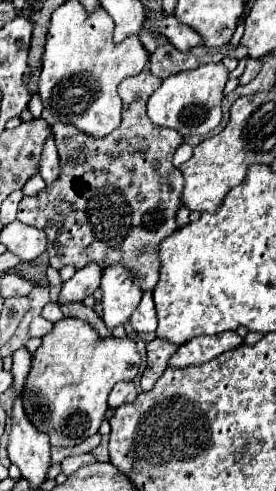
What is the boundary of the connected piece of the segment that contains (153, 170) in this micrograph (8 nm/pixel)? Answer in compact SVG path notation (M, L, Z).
M149 70L131 76L119 84L119 96L123 100L123 120L121 126L107 138L87 138L81 130L67 124L53 126L53 138L59 150L61 176L53 186L47 186L37 196L23 198L19 204L17 220L23 224L41 228L47 232L47 252L53 268L63 268L67 264L83 268L89 262L99 262L101 266L113 266L123 262L135 276L135 282L143 290L153 290L159 278L159 242L177 230L177 210L181 206L179 198L183 194L183 174L173 166L173 154L183 144L183 136L177 130L155 126L147 118L147 100L161 86L161 80Z

